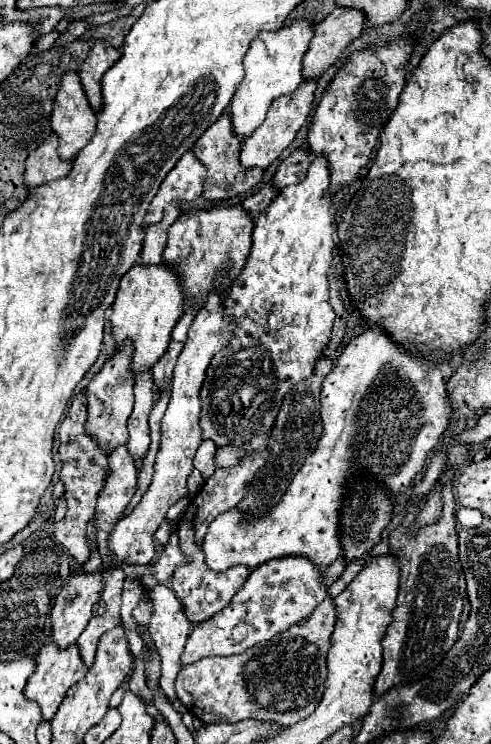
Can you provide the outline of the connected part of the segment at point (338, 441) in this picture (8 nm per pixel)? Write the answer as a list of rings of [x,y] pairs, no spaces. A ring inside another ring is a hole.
[[[377,327],[373,329],[365,329],[359,337],[355,337],[347,347],[345,351],[341,353],[341,357],[337,359],[333,371],[325,377],[323,381],[323,391],[321,391],[321,419],[323,419],[323,437],[319,439],[319,445],[315,449],[315,453],[311,457],[307,457],[307,461],[303,463],[303,467],[299,469],[299,473],[293,477],[287,493],[283,495],[283,501],[279,501],[279,505],[275,509],[271,509],[271,513],[267,513],[267,517],[263,517],[263,521],[255,521],[255,525],[243,525],[239,523],[239,515],[243,513],[235,513],[235,509],[219,515],[207,529],[207,535],[203,539],[203,553],[205,553],[205,563],[209,565],[209,569],[213,571],[227,571],[231,567],[237,567],[237,565],[245,565],[249,571],[261,567],[263,563],[275,559],[275,557],[307,557],[313,565],[317,567],[327,567],[331,565],[337,557],[339,557],[339,541],[335,541],[335,509],[339,507],[339,501],[343,499],[341,493],[343,489],[347,489],[347,481],[351,475],[355,475],[355,471],[369,471],[373,477],[377,477],[379,481],[383,481],[387,485],[387,489],[391,491],[393,497],[397,497],[401,491],[405,491],[413,481],[415,477],[421,473],[423,465],[427,463],[427,457],[431,455],[431,451],[441,443],[443,439],[443,433],[447,429],[447,397],[445,397],[445,379],[443,379],[443,373],[439,371],[439,367],[435,367],[433,363],[421,359],[419,355],[411,353],[411,351],[405,351],[405,349],[399,349],[399,345],[395,345],[395,341],[391,341],[389,337],[385,337],[385,333]]]

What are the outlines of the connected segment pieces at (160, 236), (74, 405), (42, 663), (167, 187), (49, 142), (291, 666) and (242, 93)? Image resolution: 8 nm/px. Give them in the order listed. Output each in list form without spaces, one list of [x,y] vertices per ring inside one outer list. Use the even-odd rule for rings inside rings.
[[[147,229],[141,251],[141,265],[159,265],[159,257],[163,253],[163,245],[167,241],[167,231],[163,229]]]
[[[85,393],[73,397],[69,413],[65,415],[61,427],[59,427],[59,457],[61,457],[61,481],[65,485],[65,501],[67,501],[67,515],[63,521],[55,523],[55,541],[59,541],[63,547],[69,549],[69,553],[73,555],[73,559],[77,561],[77,565],[82,567],[90,556],[90,549],[86,538],[87,521],[93,517],[93,509],[97,503],[97,493],[101,491],[103,483],[105,483],[105,475],[107,475],[107,457],[103,457],[103,453],[99,453],[99,449],[95,449],[95,441],[91,441],[91,437],[87,437],[83,425],[87,419],[87,401],[85,401]]]
[[[47,641],[45,647],[41,647],[41,653],[37,655],[35,663],[37,663],[35,673],[27,681],[23,695],[29,701],[39,703],[41,713],[43,713],[43,719],[45,721],[51,721],[51,717],[55,715],[55,709],[59,709],[59,705],[61,705],[65,693],[69,691],[69,687],[73,687],[75,683],[79,683],[85,677],[87,667],[83,665],[83,661],[79,657],[77,645],[71,645],[71,649],[55,649],[55,645],[51,645],[51,641]]]
[[[187,151],[161,183],[159,193],[155,195],[147,209],[143,227],[159,223],[167,203],[171,201],[177,201],[179,205],[191,203],[195,197],[201,195],[201,187],[203,187],[203,165],[199,165],[199,159],[191,151]]]
[[[51,135],[49,139],[43,141],[43,145],[39,149],[35,149],[25,165],[25,185],[29,189],[35,189],[35,187],[41,187],[49,181],[55,181],[55,179],[63,179],[69,175],[73,163],[71,161],[61,161],[59,155],[57,155],[57,137]]]
[[[325,599],[319,609],[303,623],[291,625],[287,631],[275,635],[271,641],[231,657],[205,657],[183,667],[175,679],[179,701],[203,723],[235,723],[241,719],[257,719],[279,723],[283,727],[295,725],[309,717],[321,697],[327,677],[325,657],[335,625],[333,599]],[[307,643],[315,649],[307,649]]]
[[[307,19],[295,21],[291,27],[283,27],[275,33],[263,33],[255,37],[245,57],[245,77],[239,83],[239,89],[235,91],[235,97],[231,99],[231,105],[229,105],[233,133],[241,141],[251,137],[251,133],[263,123],[263,117],[267,115],[273,99],[293,93],[303,83],[303,77],[301,77],[303,55],[309,47],[311,37],[313,37],[313,27]]]

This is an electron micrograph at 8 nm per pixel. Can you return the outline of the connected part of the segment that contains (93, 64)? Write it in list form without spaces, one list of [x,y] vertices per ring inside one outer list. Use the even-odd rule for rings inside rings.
[[[95,41],[95,45],[91,47],[89,57],[85,59],[79,77],[81,77],[81,85],[83,91],[89,99],[89,105],[93,107],[95,113],[99,113],[103,109],[103,95],[101,95],[101,79],[105,75],[105,71],[109,67],[113,67],[119,59],[119,51],[109,47],[105,41]]]

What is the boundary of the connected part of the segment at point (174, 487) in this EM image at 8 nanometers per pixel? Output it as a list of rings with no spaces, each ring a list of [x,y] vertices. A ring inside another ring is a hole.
[[[211,297],[211,301],[207,301],[207,309],[201,309],[197,313],[197,317],[189,329],[185,349],[181,351],[179,361],[173,371],[171,399],[169,399],[169,407],[165,411],[163,425],[161,425],[161,449],[157,453],[151,485],[149,485],[147,493],[143,495],[143,499],[137,503],[137,507],[117,523],[117,527],[113,529],[113,533],[109,537],[109,547],[113,551],[115,561],[119,561],[119,563],[133,563],[133,565],[151,563],[155,559],[153,535],[159,529],[159,525],[165,521],[167,509],[173,503],[177,503],[185,497],[191,497],[187,491],[187,479],[193,471],[195,451],[201,445],[199,391],[201,391],[203,377],[205,377],[211,357],[227,347],[229,335],[231,335],[231,321],[227,321],[227,317],[223,313],[223,305],[219,305],[219,301],[215,301],[215,297]]]

